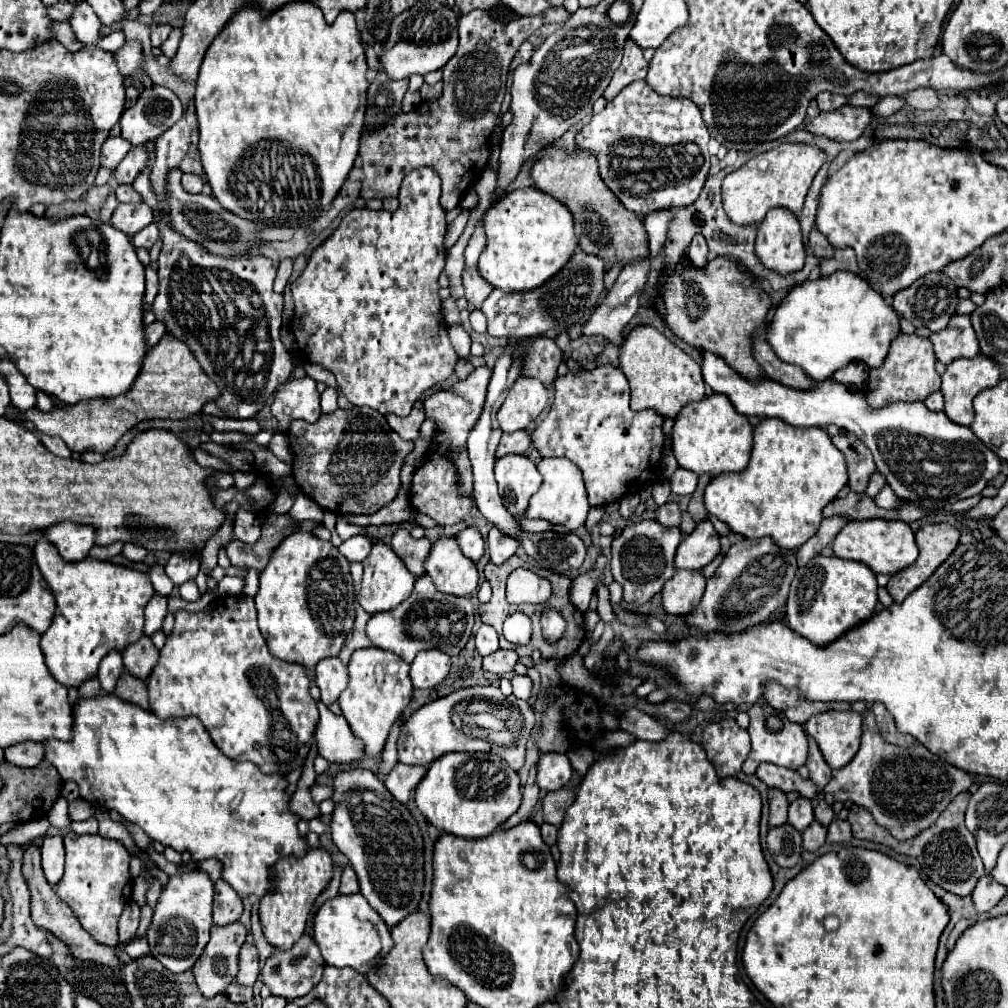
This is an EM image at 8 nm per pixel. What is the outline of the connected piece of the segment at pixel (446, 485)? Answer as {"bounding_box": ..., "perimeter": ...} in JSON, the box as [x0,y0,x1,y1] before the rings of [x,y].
{"bounding_box":[410,365,492,525],"perimeter":[[[486,365],[476,367],[466,379],[458,379],[450,389],[434,391],[424,399],[424,413],[428,419],[436,423],[438,429],[432,437],[426,459],[414,471],[414,477],[410,483],[410,505],[420,513],[430,515],[438,525],[460,523],[470,515],[474,507],[474,497],[462,495],[460,491],[460,483],[458,483],[460,471],[454,459],[454,451],[460,447],[466,447],[468,433],[472,431],[472,427],[482,415],[484,401],[486,401],[486,385],[490,375],[492,371]]]}

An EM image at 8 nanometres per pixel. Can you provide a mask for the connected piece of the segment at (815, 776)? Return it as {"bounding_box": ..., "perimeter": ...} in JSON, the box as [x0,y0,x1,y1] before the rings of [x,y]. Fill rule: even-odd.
{"bounding_box":[806,739,832,801],"perimeter":[[[810,739],[810,755],[808,755],[806,767],[810,769],[810,779],[812,779],[812,781],[816,783],[816,787],[818,787],[818,795],[816,795],[816,799],[822,801],[822,799],[824,799],[822,789],[824,789],[824,785],[830,781],[830,777],[832,777],[832,769],[826,765],[826,761],[824,761],[824,757],[822,757],[818,745],[814,743],[814,739]]]}

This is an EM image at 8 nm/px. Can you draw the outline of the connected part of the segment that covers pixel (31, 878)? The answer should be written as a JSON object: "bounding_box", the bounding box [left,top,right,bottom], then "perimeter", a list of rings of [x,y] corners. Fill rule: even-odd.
{"bounding_box":[22,847,122,973],"perimeter":[[[30,847],[26,849],[24,853],[24,861],[22,861],[22,875],[28,883],[28,889],[30,889],[30,911],[32,911],[32,921],[38,925],[38,927],[44,927],[46,931],[54,933],[60,941],[64,941],[68,945],[68,949],[72,951],[74,957],[78,959],[88,959],[88,961],[94,961],[94,963],[100,963],[100,965],[106,965],[110,969],[114,969],[116,973],[122,973],[122,961],[118,959],[116,951],[108,945],[100,945],[96,943],[84,929],[82,925],[78,923],[78,919],[74,917],[74,913],[70,913],[68,905],[64,905],[60,901],[60,897],[54,893],[52,885],[46,881],[44,877],[44,871],[40,867],[40,849],[36,847]]]}

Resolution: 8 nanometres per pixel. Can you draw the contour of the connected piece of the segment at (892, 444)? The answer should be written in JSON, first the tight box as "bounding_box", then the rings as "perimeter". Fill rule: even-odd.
{"bounding_box":[702,351,1002,509],"perimeter":[[[704,351],[702,375],[714,393],[728,395],[742,415],[780,417],[794,427],[826,427],[836,423],[840,429],[852,431],[874,453],[874,463],[894,493],[926,509],[944,509],[960,499],[978,495],[1002,469],[1002,459],[998,459],[970,427],[954,425],[944,411],[930,411],[922,401],[898,401],[874,409],[862,391],[850,391],[834,379],[820,381],[806,391],[780,385],[770,377],[762,377],[754,383],[750,379],[746,381],[746,377],[736,373],[722,357],[710,351]]]}

